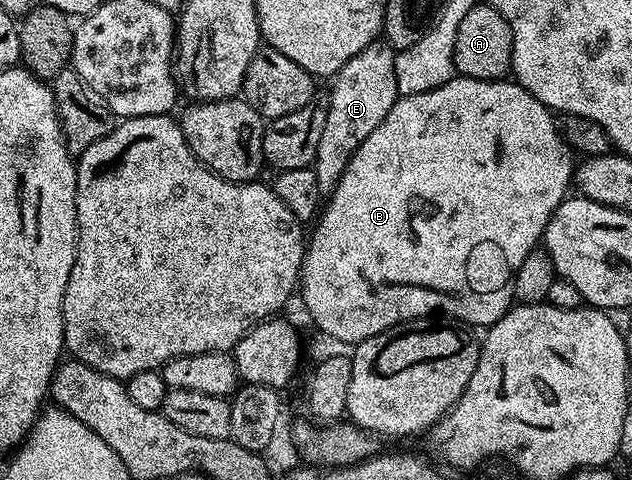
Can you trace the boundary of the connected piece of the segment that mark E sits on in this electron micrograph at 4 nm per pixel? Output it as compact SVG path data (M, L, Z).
M376 39L369 47L357 51L345 67L337 72L331 85L331 105L326 106L325 127L321 131L321 143L317 143L317 155L313 166L317 175L320 194L330 195L337 187L349 159L369 139L369 134L389 115L393 103L400 96L395 74L396 50L387 41Z

